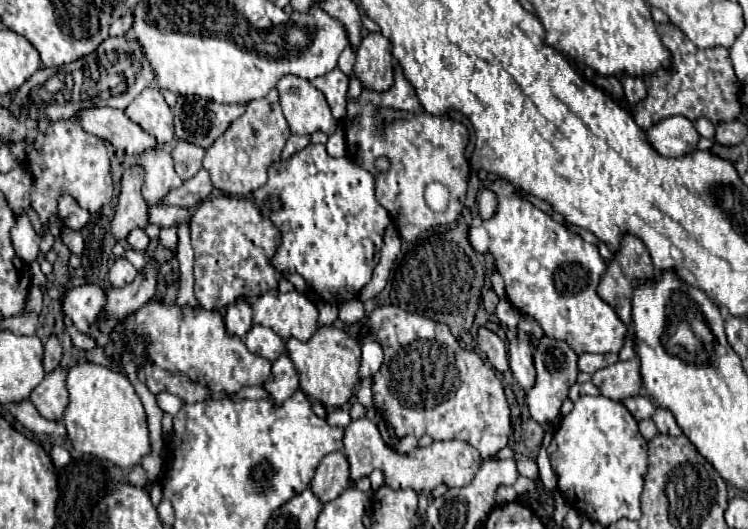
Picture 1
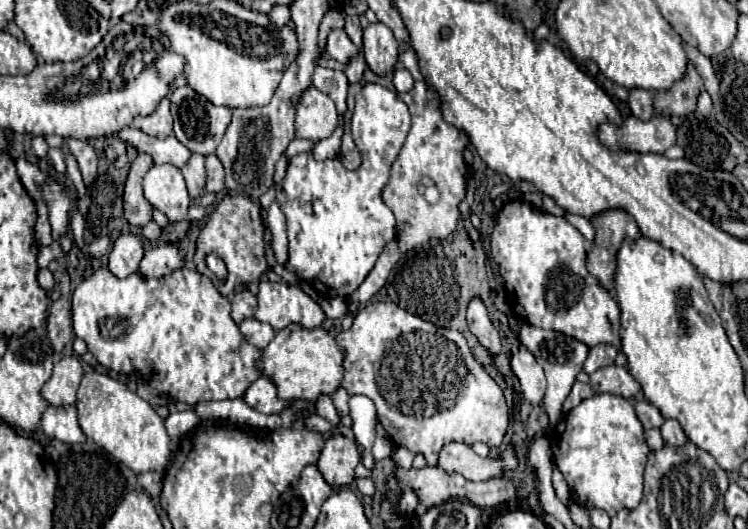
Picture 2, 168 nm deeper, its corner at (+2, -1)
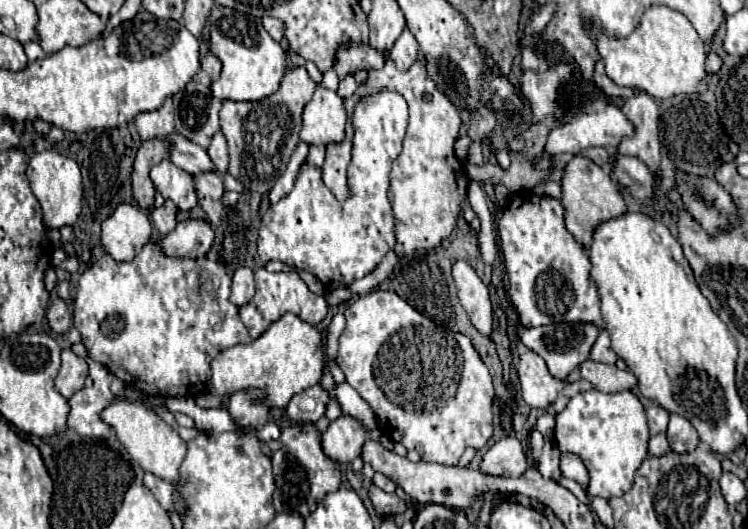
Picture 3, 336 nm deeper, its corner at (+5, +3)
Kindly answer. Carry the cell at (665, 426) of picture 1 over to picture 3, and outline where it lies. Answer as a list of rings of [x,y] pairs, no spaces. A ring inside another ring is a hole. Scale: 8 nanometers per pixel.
[[[678,414],[670,416],[670,424],[668,424],[668,430],[666,430],[666,436],[668,436],[670,448],[674,452],[678,452],[678,454],[688,454],[700,442],[698,432],[694,430],[694,426],[684,416],[678,416]]]

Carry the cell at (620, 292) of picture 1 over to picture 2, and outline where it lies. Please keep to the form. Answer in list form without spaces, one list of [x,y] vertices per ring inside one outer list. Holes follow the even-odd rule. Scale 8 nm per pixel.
[[[607,210],[593,218],[593,226],[597,230],[593,250],[587,256],[587,268],[599,284],[613,292],[613,274],[617,270],[617,250],[625,238],[637,240],[641,232],[635,220],[623,210]]]

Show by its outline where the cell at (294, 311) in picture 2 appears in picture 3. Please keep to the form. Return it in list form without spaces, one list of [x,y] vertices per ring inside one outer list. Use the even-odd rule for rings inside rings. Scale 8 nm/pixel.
[[[258,268],[254,272],[254,276],[256,276],[256,294],[254,294],[252,302],[260,310],[260,314],[264,316],[266,322],[276,322],[286,312],[296,314],[298,318],[302,318],[304,322],[308,322],[312,326],[320,324],[326,318],[328,304],[326,304],[324,296],[310,292],[308,286],[304,284],[304,280],[298,276],[298,272],[294,272],[294,270],[292,272],[268,272],[266,268]]]

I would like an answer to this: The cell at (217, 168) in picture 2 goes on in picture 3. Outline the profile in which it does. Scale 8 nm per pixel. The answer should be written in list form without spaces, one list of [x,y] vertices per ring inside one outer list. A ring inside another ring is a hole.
[[[222,132],[214,134],[212,144],[208,148],[208,154],[210,154],[212,162],[216,164],[216,172],[224,174],[228,170],[228,146],[226,146],[226,138]]]

